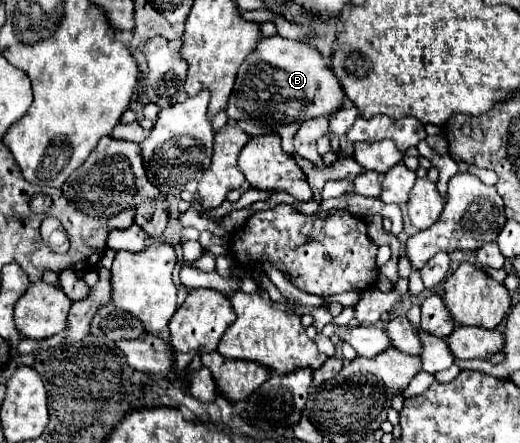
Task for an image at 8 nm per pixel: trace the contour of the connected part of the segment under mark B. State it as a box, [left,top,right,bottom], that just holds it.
[227,36,343,154]

